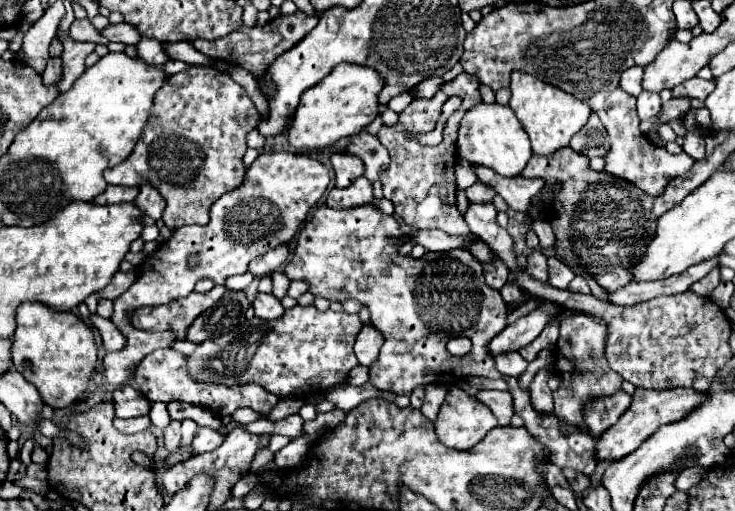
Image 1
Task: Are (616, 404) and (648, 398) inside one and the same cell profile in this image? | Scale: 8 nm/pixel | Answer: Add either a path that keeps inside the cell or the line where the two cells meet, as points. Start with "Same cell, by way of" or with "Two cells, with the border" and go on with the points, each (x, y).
Two cells, with the border (594, 438), (601, 436), (602, 432), (605, 432), (619, 421), (621, 415), (631, 406), (633, 402), (632, 396)

